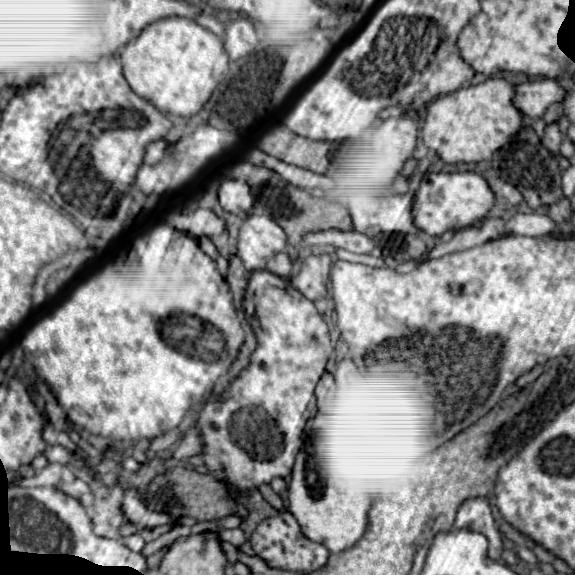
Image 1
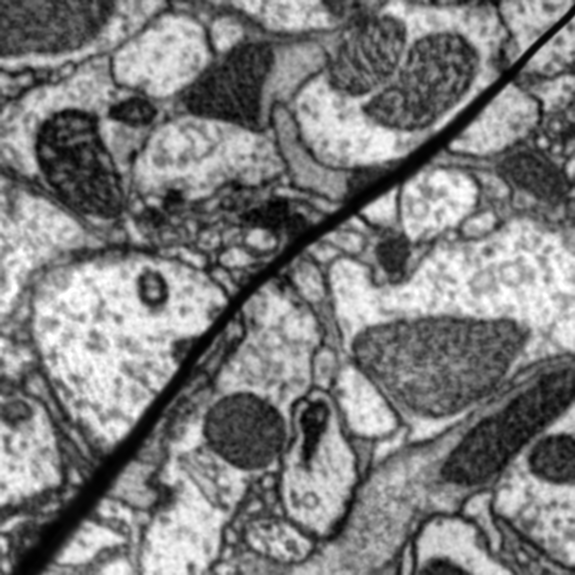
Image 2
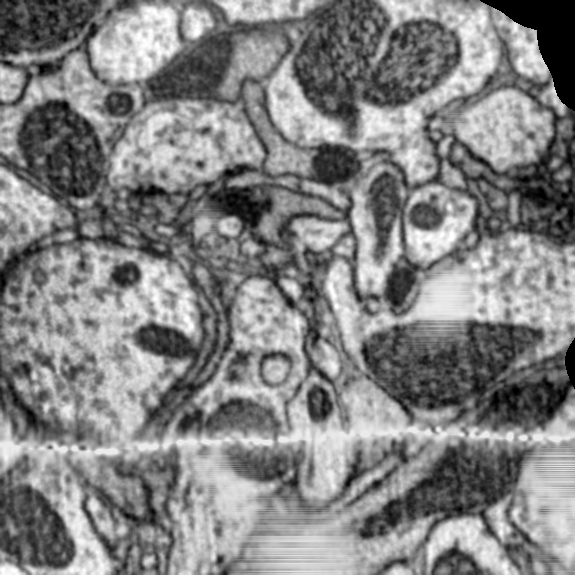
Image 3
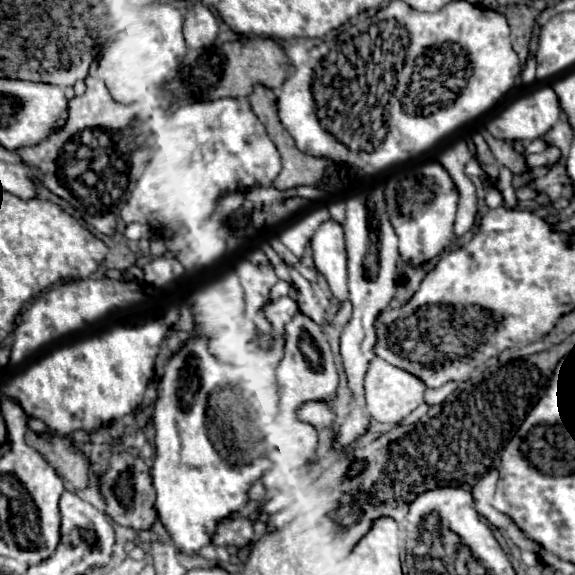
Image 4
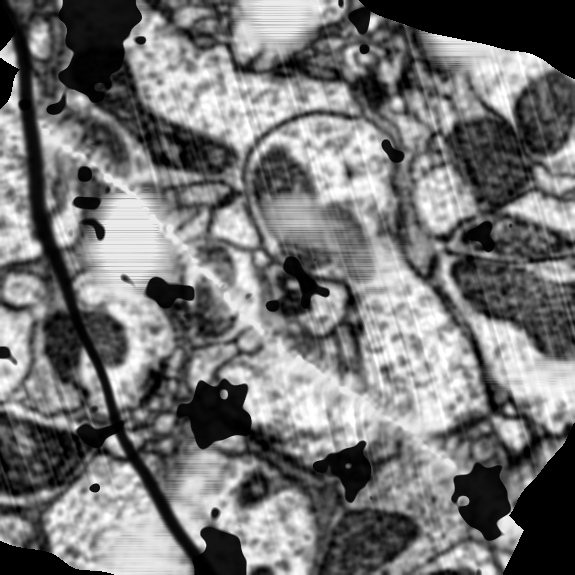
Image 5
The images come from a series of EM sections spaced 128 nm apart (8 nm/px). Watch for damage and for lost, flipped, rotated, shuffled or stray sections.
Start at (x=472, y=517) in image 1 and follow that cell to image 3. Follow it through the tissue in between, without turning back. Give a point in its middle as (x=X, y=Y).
(x=497, y=514)

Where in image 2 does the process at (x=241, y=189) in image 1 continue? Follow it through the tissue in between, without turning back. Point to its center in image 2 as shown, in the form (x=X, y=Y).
(x=260, y=240)

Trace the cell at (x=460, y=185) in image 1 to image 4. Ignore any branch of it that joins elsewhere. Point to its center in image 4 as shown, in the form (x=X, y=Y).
(x=420, y=201)

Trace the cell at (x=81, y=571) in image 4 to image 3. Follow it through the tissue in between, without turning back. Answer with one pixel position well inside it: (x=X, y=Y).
(x=102, y=520)

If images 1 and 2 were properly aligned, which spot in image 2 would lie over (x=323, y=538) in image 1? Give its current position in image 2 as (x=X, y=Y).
(x=318, y=534)

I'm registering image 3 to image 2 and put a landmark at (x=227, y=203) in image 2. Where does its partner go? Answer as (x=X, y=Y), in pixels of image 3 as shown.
(x=203, y=189)

